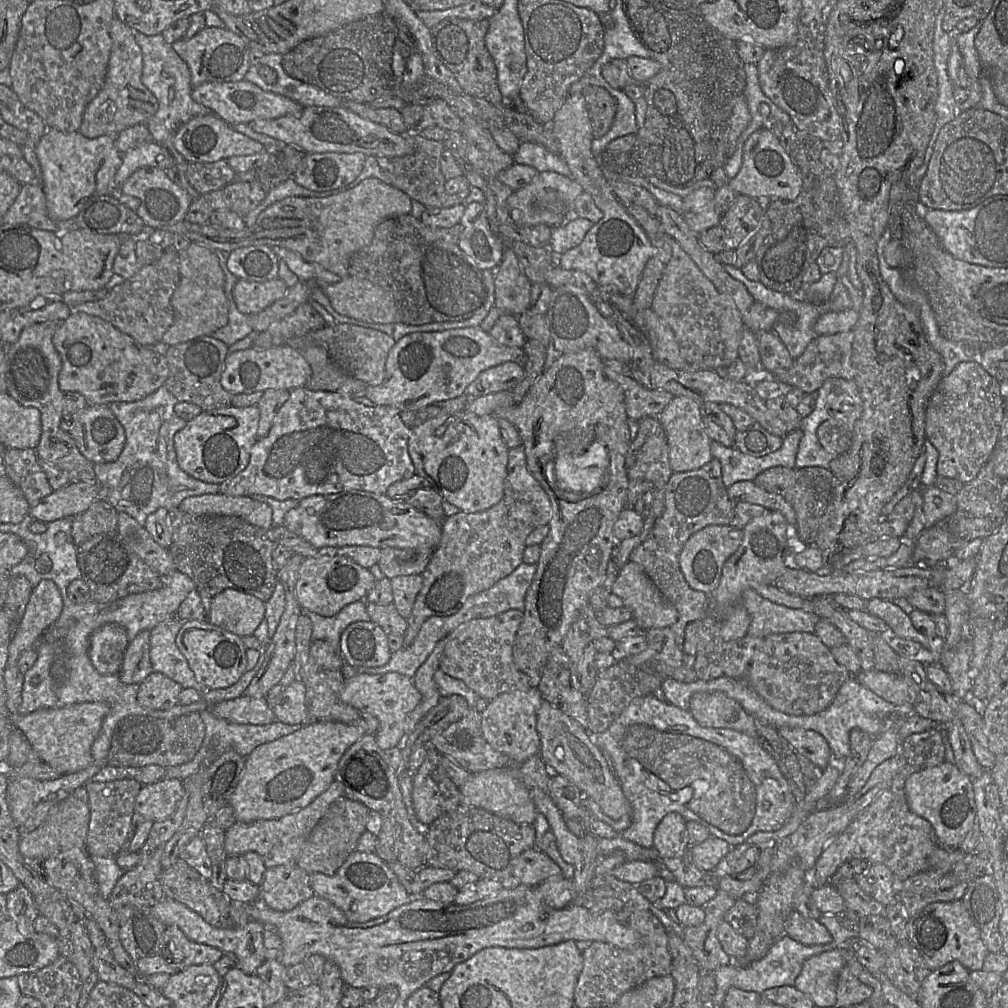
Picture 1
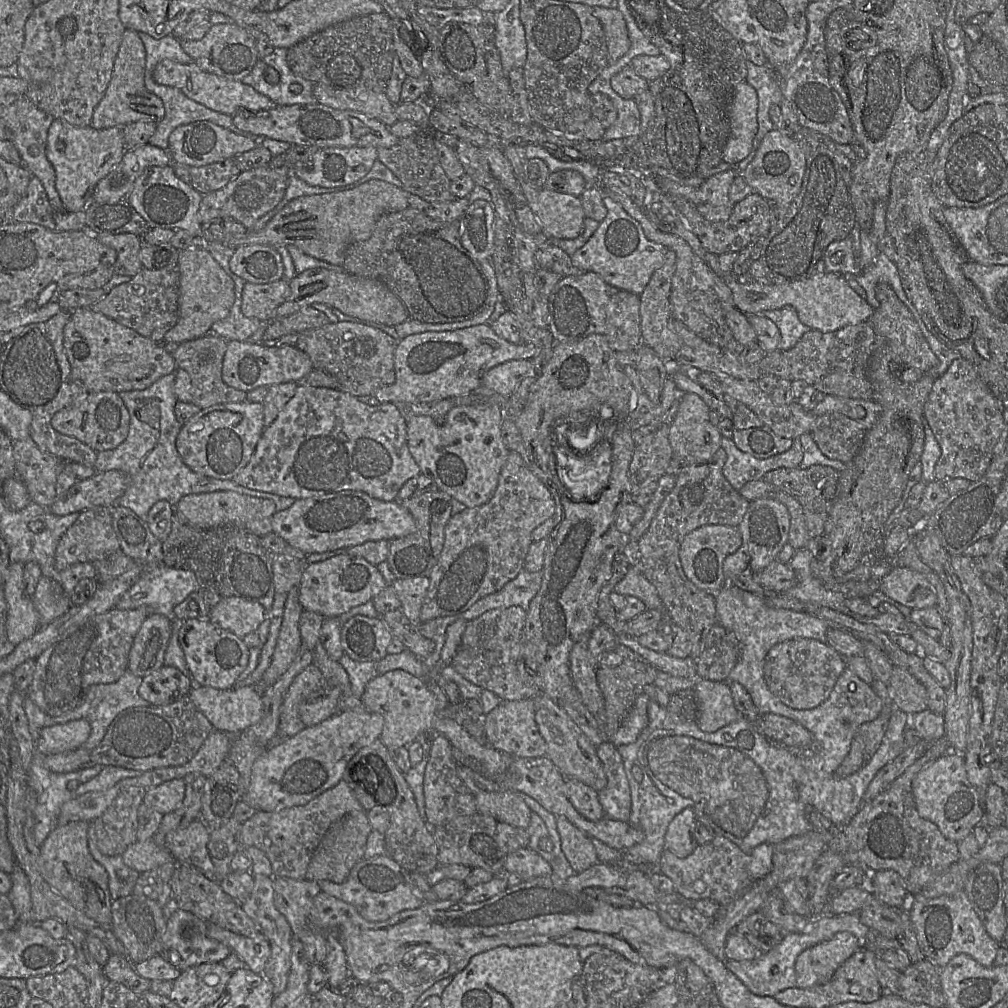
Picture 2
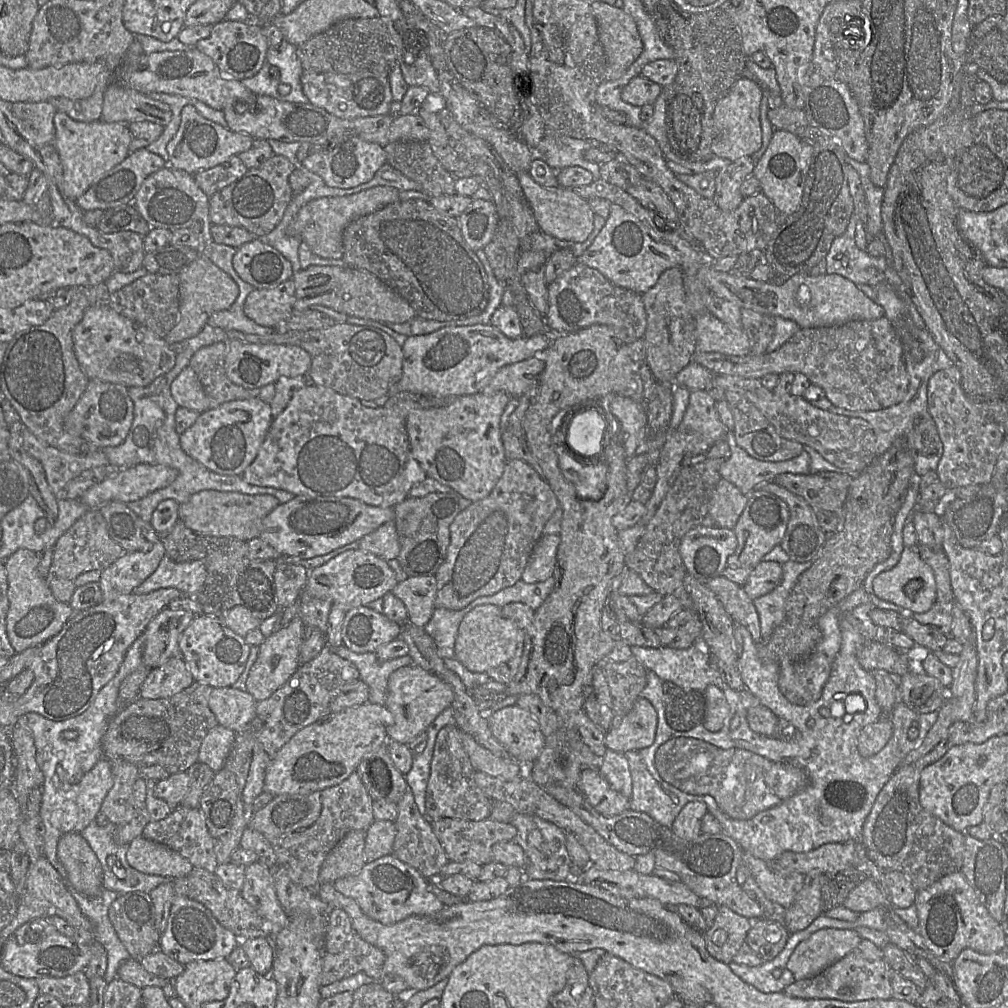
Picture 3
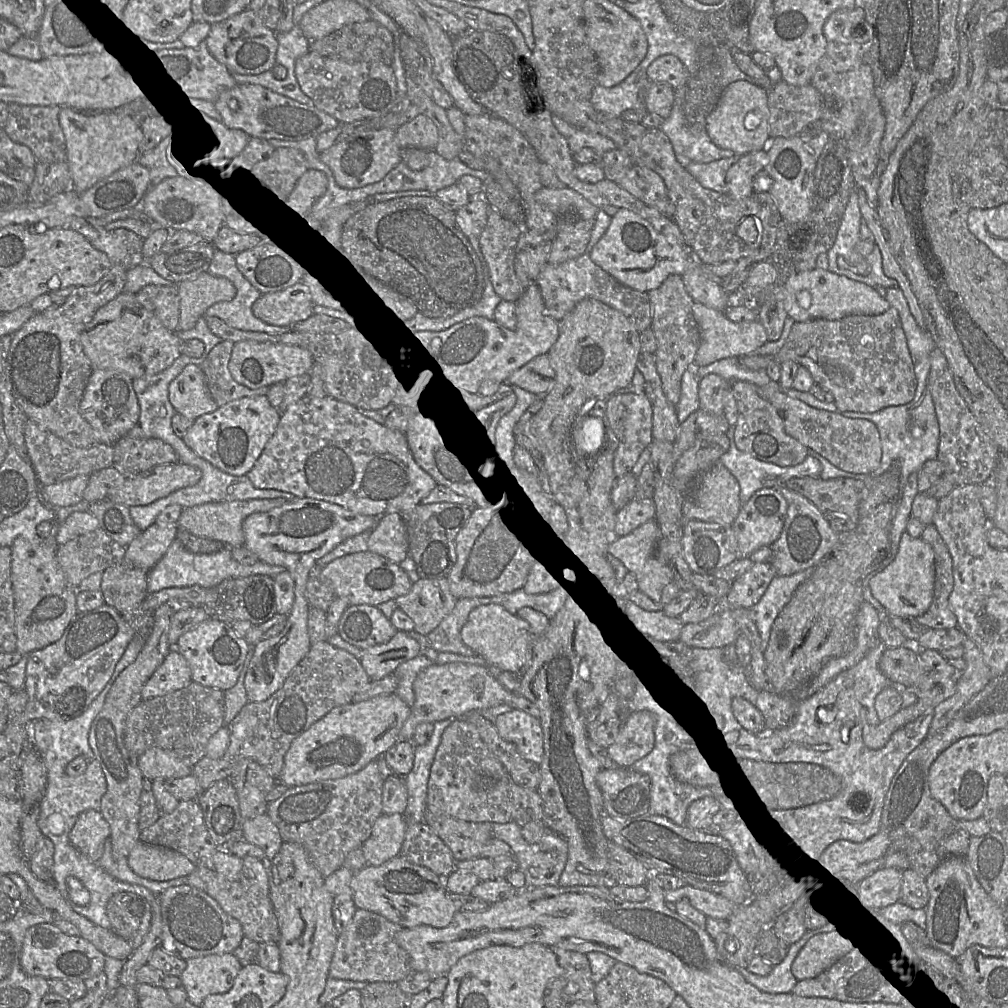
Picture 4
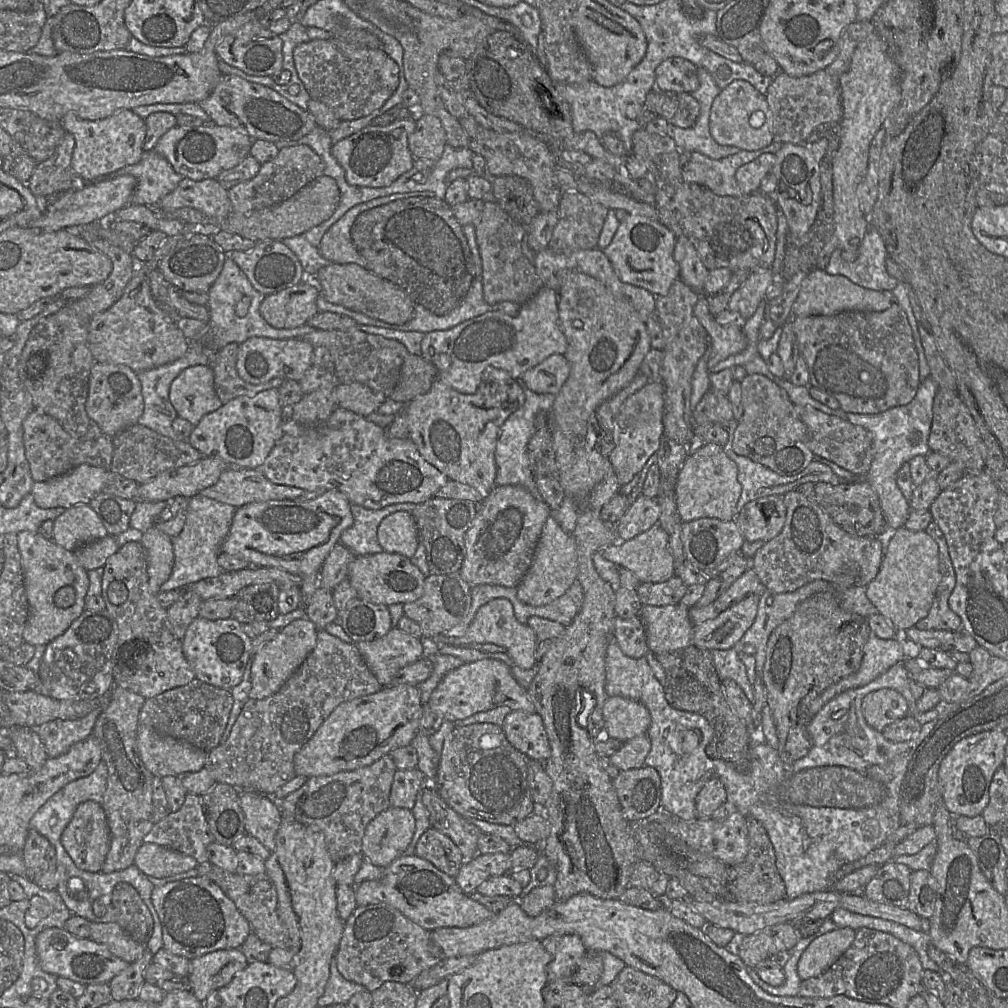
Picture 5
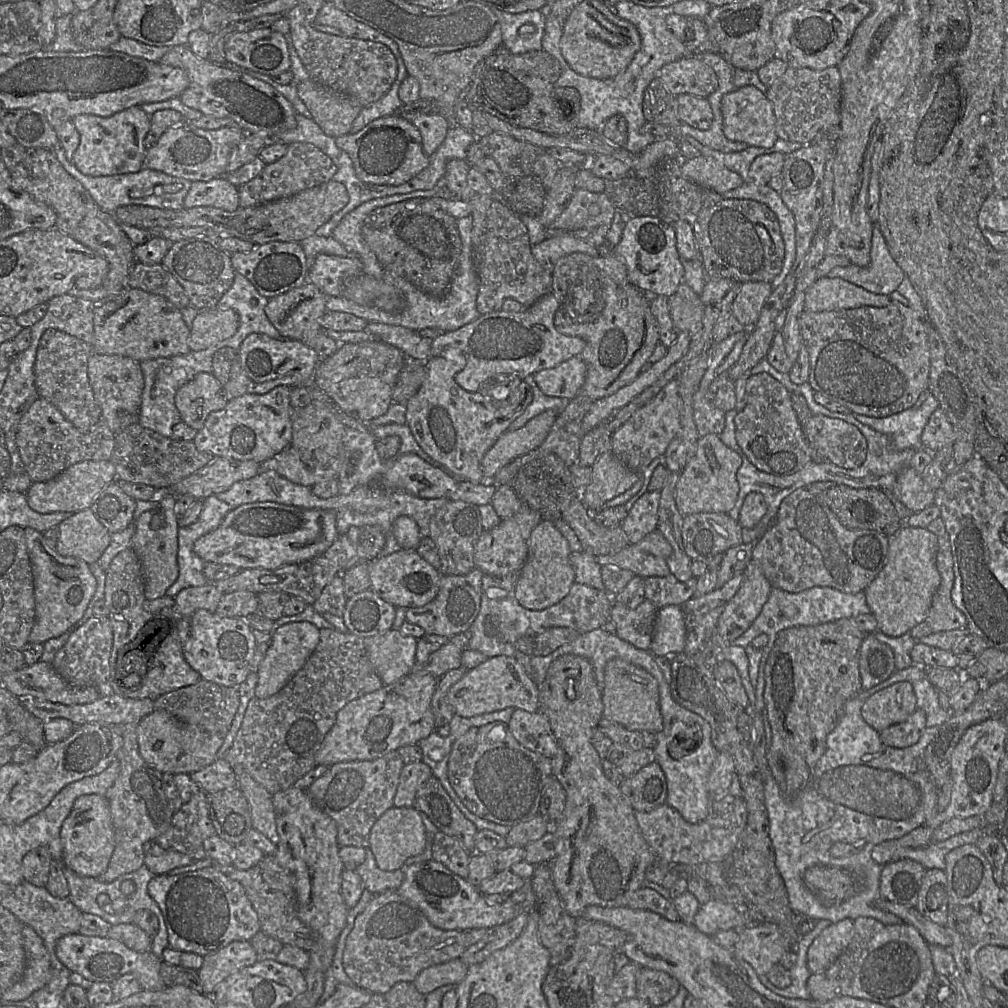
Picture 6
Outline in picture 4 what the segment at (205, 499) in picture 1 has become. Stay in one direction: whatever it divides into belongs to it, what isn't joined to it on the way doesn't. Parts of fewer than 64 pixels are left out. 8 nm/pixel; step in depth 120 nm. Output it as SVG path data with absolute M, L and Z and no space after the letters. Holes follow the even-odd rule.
M286 498L235 500L230 502L215 502L184 508L177 525L190 533L203 538L218 540L230 547L244 545L245 536L242 530L244 519L250 514L267 512L286 504Z

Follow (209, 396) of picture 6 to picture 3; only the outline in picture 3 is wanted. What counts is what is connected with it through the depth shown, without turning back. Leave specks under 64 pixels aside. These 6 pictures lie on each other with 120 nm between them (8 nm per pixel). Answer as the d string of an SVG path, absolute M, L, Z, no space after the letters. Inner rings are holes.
M187 366L172 381L170 392L179 407L203 413L209 409L203 387L194 370Z

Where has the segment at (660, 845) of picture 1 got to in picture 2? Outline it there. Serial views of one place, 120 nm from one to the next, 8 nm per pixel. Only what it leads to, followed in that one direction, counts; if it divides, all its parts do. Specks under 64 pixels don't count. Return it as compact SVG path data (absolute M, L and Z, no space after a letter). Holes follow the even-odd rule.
M687 807L670 822L665 834L665 849L679 858L690 855L697 847L695 825L697 818L692 808Z

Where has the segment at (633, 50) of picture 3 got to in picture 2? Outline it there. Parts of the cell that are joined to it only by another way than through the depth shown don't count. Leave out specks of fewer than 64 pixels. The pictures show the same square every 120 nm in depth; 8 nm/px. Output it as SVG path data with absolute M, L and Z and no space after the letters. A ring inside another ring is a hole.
M593 7L594 15L602 24L608 48L608 64L615 63L630 48L630 39L623 14L616 9Z

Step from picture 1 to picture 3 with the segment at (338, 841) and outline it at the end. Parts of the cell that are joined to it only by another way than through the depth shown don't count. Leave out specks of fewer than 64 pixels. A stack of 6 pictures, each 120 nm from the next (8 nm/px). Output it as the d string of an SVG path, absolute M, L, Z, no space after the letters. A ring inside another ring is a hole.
M351 830L333 847L320 868L319 884L334 883L363 868L366 834L367 830Z

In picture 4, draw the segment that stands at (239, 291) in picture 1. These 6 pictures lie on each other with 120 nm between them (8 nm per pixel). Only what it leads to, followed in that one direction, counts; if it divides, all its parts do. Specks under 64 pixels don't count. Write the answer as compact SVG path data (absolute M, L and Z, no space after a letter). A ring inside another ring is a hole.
M297 280L276 292L262 294L252 305L254 316L269 325L292 326L313 314L306 285Z

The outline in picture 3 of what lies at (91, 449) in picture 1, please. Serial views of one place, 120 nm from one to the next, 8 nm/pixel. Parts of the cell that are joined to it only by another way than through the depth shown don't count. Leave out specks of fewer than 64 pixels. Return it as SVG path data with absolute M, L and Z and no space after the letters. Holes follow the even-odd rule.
M91 379L86 390L64 420L64 429L84 437L98 449L120 445L127 437L134 418L134 405L128 388L121 384Z

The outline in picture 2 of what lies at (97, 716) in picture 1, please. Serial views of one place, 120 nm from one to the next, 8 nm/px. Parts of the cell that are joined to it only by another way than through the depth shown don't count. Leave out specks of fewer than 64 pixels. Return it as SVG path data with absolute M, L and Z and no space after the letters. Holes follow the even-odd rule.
M85 719L45 727L40 732L37 750L46 756L73 751L82 746L90 733L91 726Z

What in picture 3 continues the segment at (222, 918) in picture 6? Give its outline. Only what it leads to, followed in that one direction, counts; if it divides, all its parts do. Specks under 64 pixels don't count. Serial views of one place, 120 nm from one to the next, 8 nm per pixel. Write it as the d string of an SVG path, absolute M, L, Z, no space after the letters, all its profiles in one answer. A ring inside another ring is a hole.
M175 895L165 930L161 933L159 949L186 965L195 960L226 958L239 945L238 937L223 927L200 902Z

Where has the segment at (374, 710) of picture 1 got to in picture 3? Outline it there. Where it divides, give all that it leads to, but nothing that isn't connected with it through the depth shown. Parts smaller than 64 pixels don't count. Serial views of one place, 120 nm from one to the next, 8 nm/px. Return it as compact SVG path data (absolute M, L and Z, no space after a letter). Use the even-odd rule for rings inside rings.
M411 664L392 672L387 683L385 707L391 712L394 722L387 727L388 741L409 744L418 734L426 731L434 719L451 706L454 694L451 687L433 672Z

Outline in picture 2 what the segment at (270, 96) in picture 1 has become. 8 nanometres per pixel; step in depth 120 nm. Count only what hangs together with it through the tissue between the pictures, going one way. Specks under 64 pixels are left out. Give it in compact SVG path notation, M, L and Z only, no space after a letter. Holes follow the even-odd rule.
M169 59L162 60L155 67L153 79L158 84L180 89L189 99L203 104L211 110L230 116L240 110L267 111L277 105L270 98L257 92L252 86L244 84L241 80L228 79L203 71L194 61L182 64Z

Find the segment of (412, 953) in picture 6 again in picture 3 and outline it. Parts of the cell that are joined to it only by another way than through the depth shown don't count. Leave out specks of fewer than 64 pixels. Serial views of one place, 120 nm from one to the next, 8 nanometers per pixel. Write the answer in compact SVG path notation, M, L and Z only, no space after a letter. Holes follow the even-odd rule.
M353 933L338 953L324 953L320 985L325 986L358 972L364 972L376 981L384 976L386 955L382 949Z

